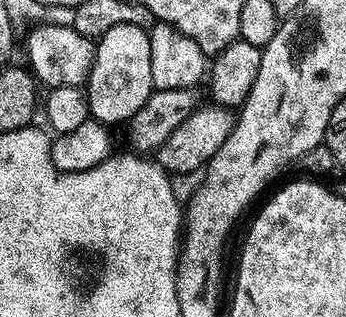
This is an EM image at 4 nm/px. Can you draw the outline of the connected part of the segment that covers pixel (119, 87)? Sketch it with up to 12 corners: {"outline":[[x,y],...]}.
{"outline":[[140,23],[95,44],[86,94],[97,123],[127,124],[152,95]]}

